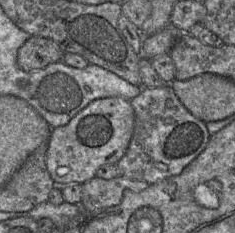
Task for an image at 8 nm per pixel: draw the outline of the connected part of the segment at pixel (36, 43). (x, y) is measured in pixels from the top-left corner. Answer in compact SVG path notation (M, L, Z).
M31 36L18 50L17 64L25 72L46 68L62 60L61 47L53 40Z

